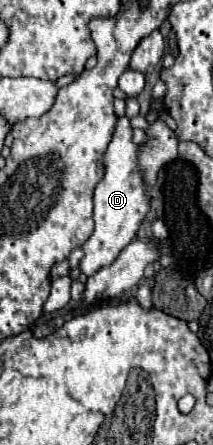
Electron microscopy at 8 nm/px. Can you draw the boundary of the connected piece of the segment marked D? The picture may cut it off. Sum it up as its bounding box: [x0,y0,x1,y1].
[80,100,150,276]

